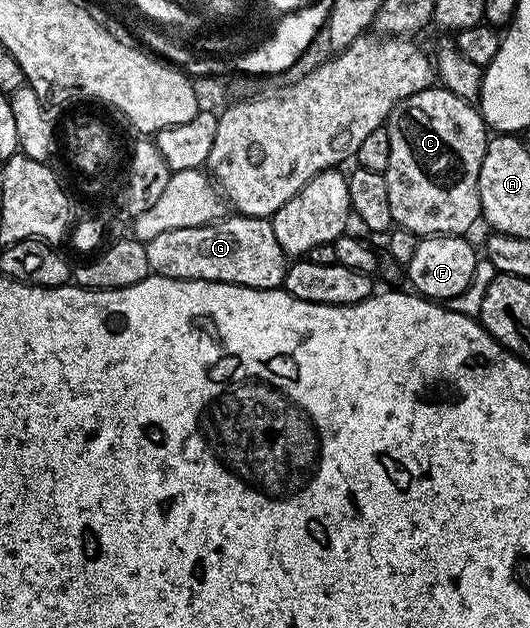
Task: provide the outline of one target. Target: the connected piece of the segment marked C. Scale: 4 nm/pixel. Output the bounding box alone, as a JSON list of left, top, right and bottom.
[384,85,490,237]

